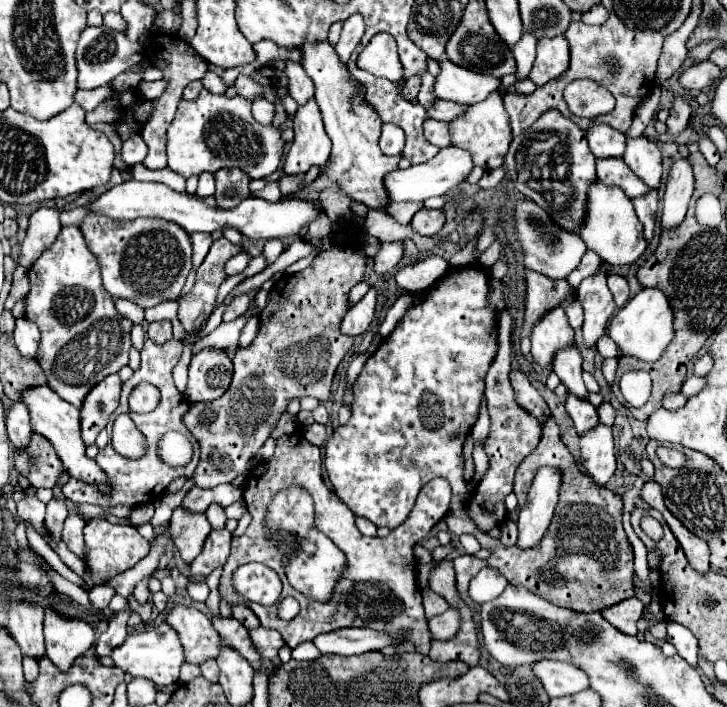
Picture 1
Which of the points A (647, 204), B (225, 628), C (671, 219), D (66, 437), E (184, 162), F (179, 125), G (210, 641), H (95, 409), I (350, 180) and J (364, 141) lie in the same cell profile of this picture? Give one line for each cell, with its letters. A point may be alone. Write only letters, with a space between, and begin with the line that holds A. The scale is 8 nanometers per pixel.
A
B
C
D
E F
G
H
I J

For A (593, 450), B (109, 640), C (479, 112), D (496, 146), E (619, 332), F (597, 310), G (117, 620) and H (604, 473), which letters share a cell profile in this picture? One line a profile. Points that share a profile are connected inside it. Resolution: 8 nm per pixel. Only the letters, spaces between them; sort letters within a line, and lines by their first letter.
A H
B G
C D
E
F

